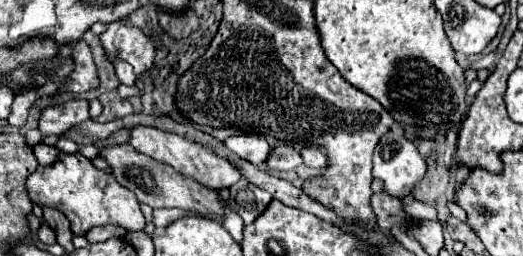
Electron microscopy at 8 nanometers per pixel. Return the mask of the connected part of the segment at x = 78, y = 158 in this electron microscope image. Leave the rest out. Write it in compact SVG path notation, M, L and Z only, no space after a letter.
M60 153L52 165L38 167L26 181L28 193L38 205L48 205L60 209L70 225L74 235L84 235L88 229L98 225L120 225L128 231L144 231L146 219L140 211L136 195L116 183L116 179L92 165L80 153Z

